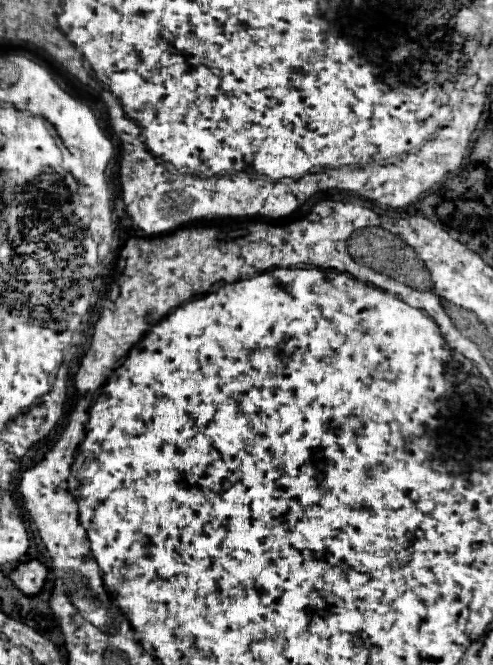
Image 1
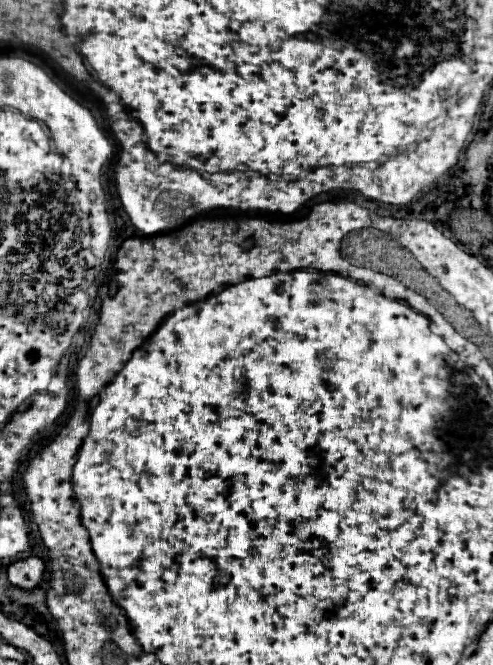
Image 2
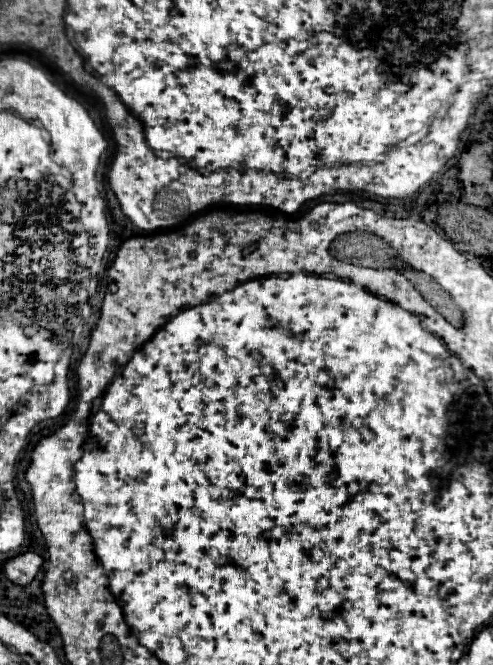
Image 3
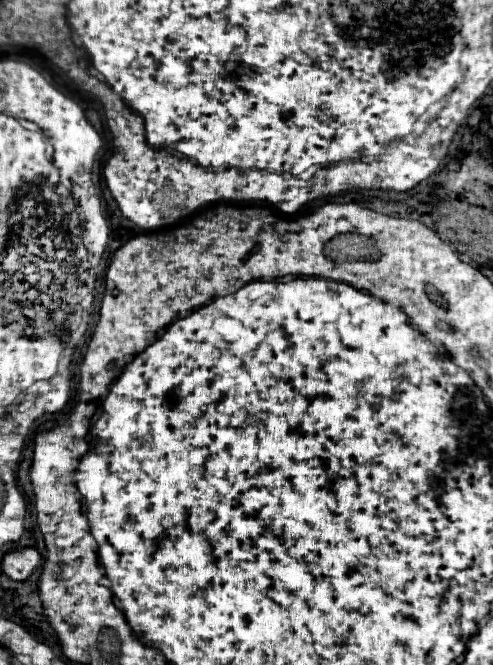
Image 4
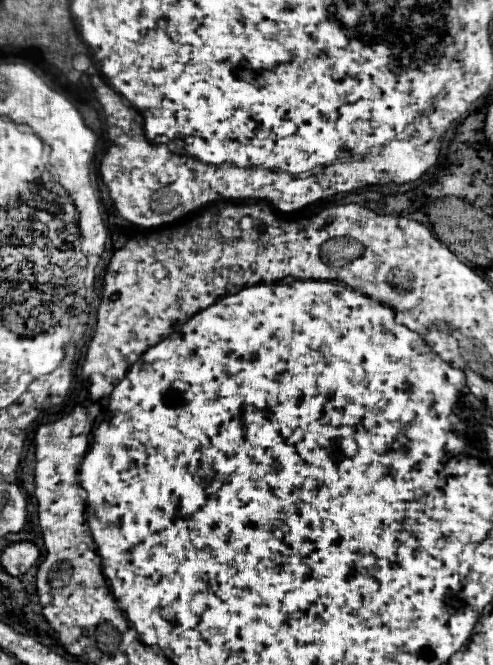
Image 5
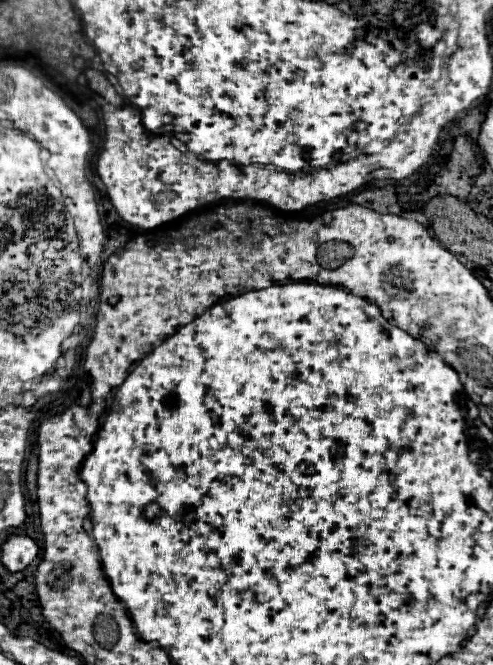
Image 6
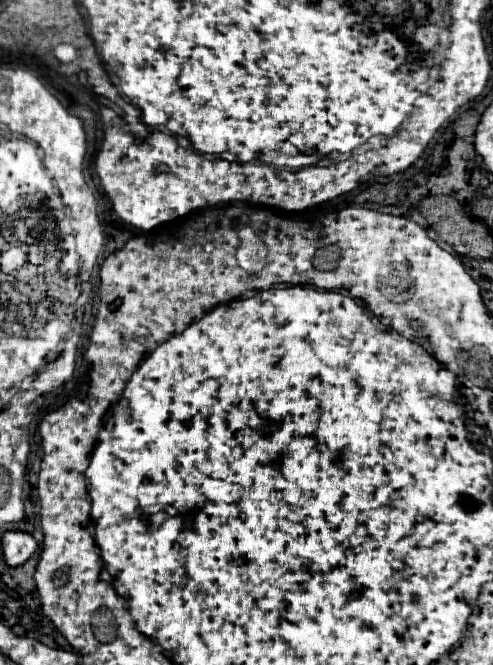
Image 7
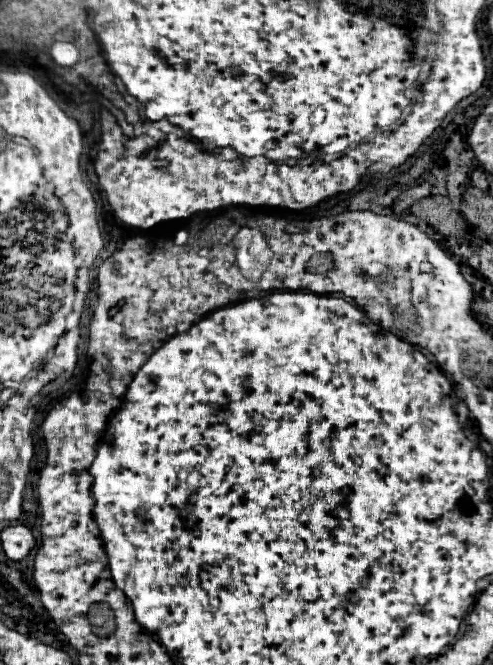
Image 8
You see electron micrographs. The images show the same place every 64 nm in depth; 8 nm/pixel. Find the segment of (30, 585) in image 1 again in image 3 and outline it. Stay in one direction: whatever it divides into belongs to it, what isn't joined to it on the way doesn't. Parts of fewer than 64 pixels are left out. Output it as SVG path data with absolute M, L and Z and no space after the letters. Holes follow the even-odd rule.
M20 554L4 564L6 578L18 586L28 586L36 578L36 574L42 570L44 560L38 554Z

